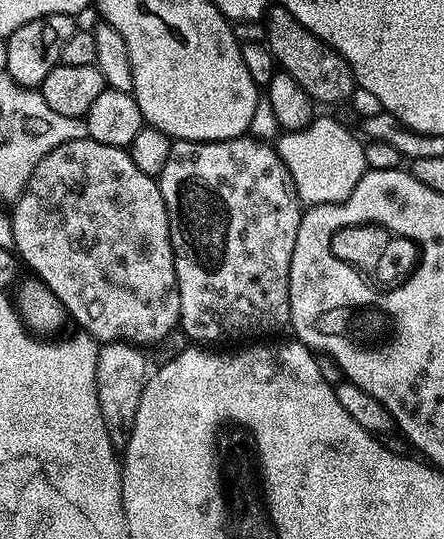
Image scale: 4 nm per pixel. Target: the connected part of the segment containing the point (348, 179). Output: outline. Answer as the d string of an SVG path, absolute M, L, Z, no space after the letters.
M330 116L313 118L310 125L297 131L283 132L275 140L276 152L286 165L289 177L296 186L301 204L313 207L346 201L354 193L354 185L368 170L364 156L364 143L356 140L342 124Z

